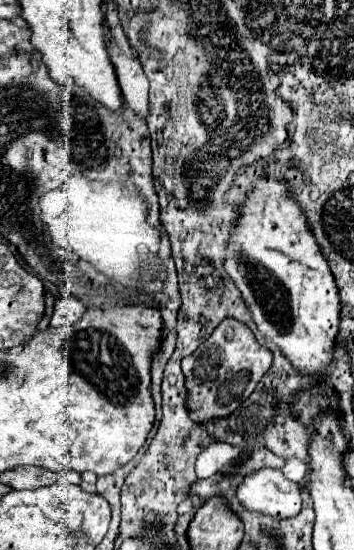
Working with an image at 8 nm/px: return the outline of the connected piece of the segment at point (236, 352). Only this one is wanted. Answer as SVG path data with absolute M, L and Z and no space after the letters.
M225 318L213 334L187 358L183 358L185 386L189 390L187 406L195 422L207 422L217 416L229 416L243 400L251 396L257 382L269 370L273 352L259 344L255 334L239 320Z

